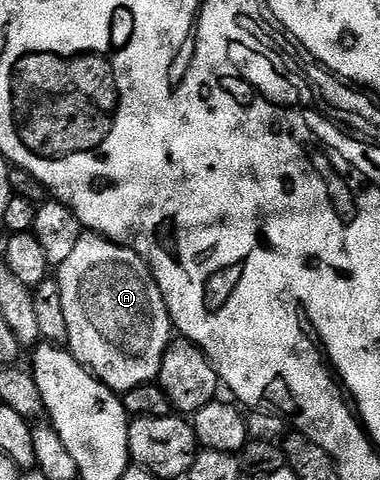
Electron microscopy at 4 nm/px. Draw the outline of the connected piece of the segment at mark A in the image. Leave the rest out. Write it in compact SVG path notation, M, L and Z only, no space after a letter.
M84 235L80 239L80 243L76 243L76 251L72 251L72 256L69 259L64 259L64 263L57 266L56 279L60 283L60 299L64 299L64 319L68 323L68 349L69 352L74 354L74 358L85 369L89 369L94 376L99 377L109 389L113 389L119 395L128 392L128 390L137 385L151 384L158 376L162 356L166 346L172 340L172 322L170 320L170 312L166 310L164 295L154 278L154 272L146 266L146 262L143 261L142 257L136 255L136 251L126 249L123 245L117 245L114 241L107 241L104 237Z

